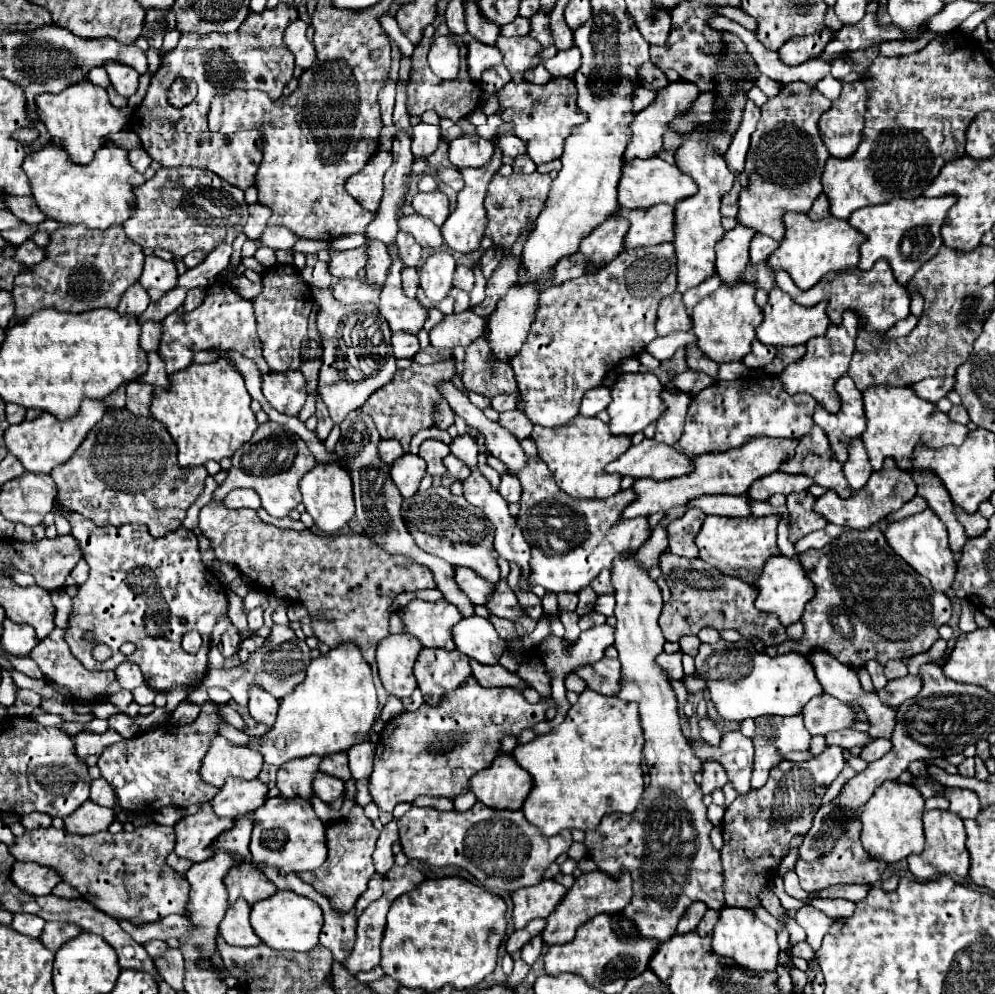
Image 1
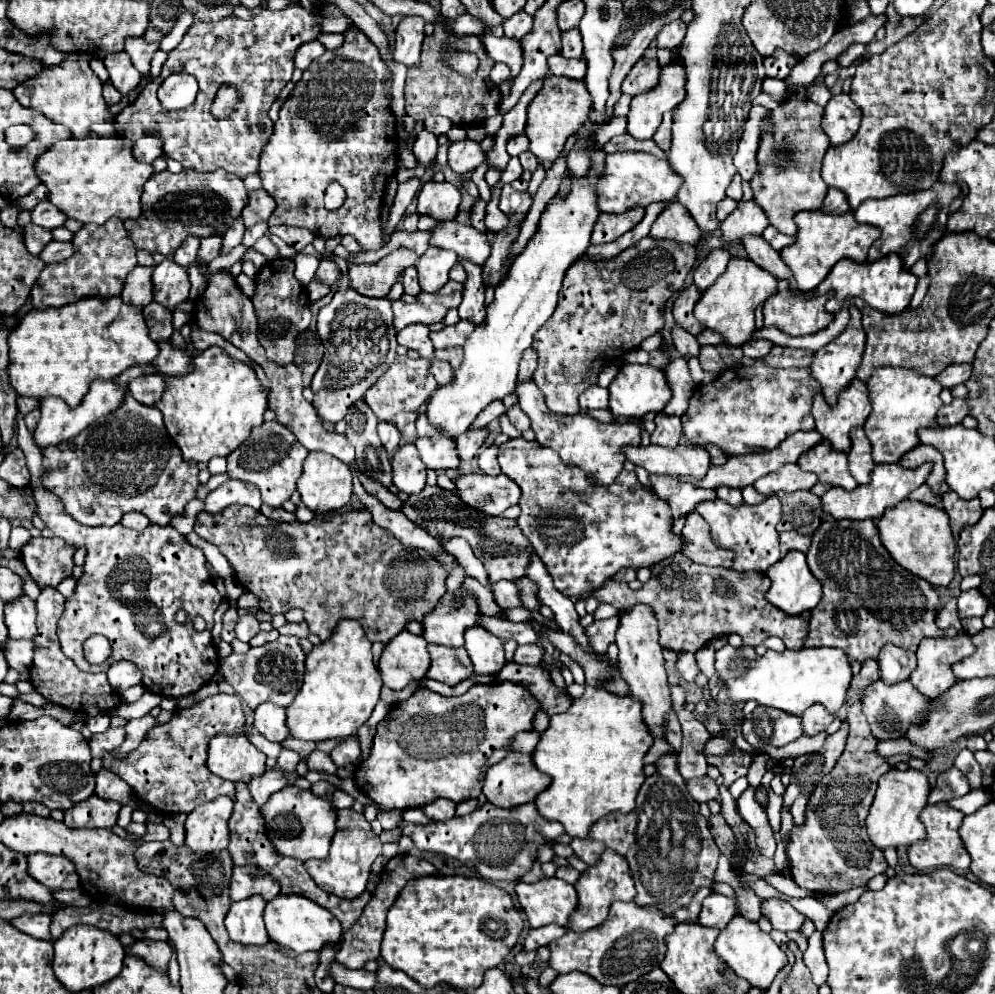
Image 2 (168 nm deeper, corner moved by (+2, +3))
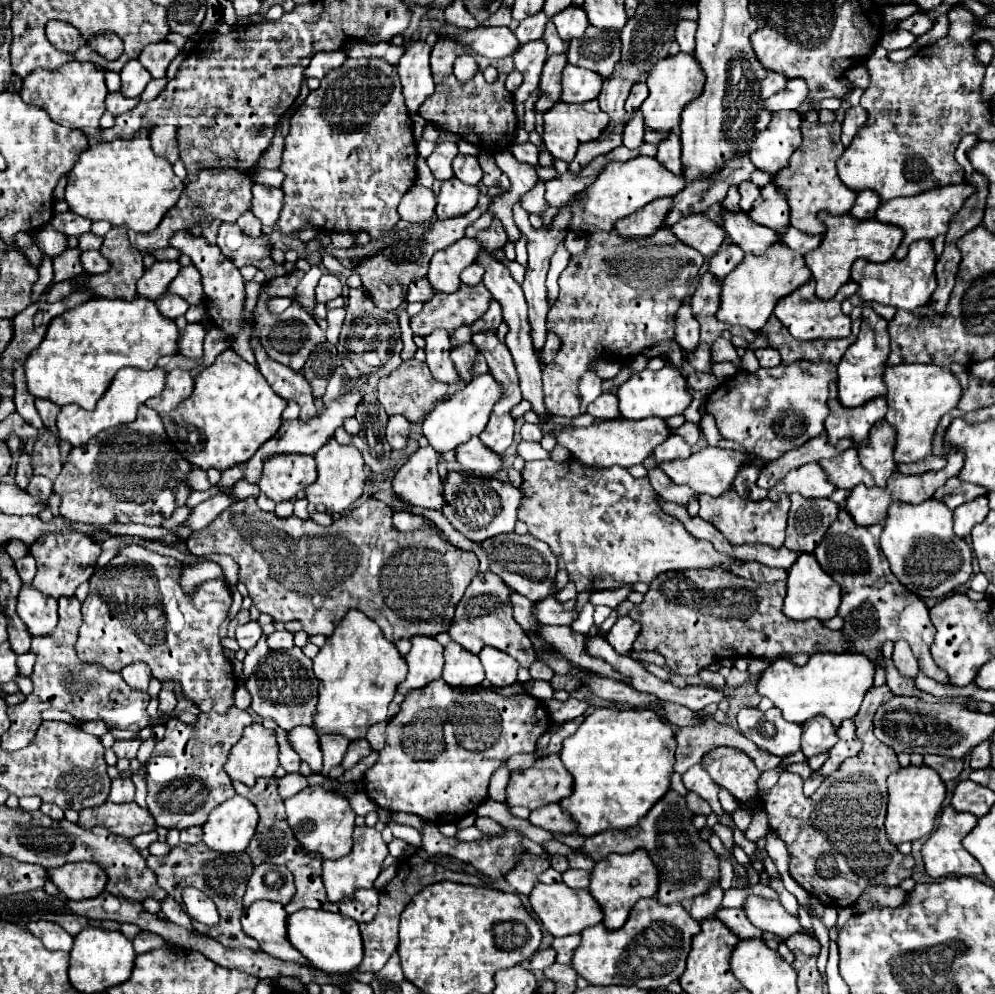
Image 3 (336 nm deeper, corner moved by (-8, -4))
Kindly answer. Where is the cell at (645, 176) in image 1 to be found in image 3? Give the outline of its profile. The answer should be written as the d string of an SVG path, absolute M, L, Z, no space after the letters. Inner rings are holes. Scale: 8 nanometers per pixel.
M635 157L625 163L611 161L605 165L605 169L597 175L595 183L583 191L583 195L577 201L571 201L569 211L573 213L569 231L579 233L597 233L597 231L611 231L615 223L637 209L645 207L647 203L659 199L659 197L675 197L679 191L683 191L685 181L681 177L671 175L659 161L653 157Z

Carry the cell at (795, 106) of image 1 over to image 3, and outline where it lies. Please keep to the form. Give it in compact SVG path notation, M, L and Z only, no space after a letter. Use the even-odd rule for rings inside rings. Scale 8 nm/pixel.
M803 121L803 145L791 155L789 167L781 169L773 181L779 185L779 191L787 195L789 207L791 207L791 225L803 233L819 235L825 233L827 227L819 219L819 213L831 213L831 215L845 215L855 205L857 193L845 187L837 175L837 159L843 155L845 147L841 143L841 123L809 123Z

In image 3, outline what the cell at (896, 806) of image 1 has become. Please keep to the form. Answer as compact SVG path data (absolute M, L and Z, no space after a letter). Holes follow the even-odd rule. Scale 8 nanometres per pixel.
M909 765L905 769L899 769L897 773L891 773L891 777L887 779L887 785L889 785L889 807L887 807L885 829L891 841L899 845L899 843L915 841L929 835L933 831L935 817L947 793L939 773L927 765L921 765L921 767Z

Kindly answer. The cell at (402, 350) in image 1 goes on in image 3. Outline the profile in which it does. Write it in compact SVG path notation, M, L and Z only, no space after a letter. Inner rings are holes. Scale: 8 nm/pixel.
M435 331L435 333L427 335L425 341L427 341L427 347L425 347L427 365L433 373L433 377L437 381L445 381L447 385L459 383L459 373L457 373L451 357L449 357L449 351L451 351L449 333Z

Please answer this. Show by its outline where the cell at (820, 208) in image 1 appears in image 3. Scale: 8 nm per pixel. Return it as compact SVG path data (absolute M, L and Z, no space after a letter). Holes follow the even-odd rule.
M863 191L863 193L857 193L857 201L855 201L855 205L853 205L849 215L857 217L857 219L873 219L875 211L879 209L879 205L881 205L879 193Z

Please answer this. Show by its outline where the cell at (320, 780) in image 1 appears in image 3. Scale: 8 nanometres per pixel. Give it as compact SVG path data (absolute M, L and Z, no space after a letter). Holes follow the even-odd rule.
M321 735L319 737L321 741L321 751L323 751L323 765L325 765L325 773L337 765L341 765L341 759L343 759L343 753L347 751L349 747L349 739L343 737L343 735Z

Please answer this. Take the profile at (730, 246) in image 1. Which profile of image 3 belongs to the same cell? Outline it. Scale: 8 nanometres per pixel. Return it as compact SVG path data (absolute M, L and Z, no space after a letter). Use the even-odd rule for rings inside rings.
M773 181L761 189L761 195L753 203L749 217L761 225L767 225L769 229L775 229L775 231L789 225L787 197L777 189L777 185Z

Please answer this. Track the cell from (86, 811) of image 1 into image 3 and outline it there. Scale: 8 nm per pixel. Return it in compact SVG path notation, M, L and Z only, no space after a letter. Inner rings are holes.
M105 801L95 809L83 809L79 811L79 825L83 829L91 829L99 825L127 839L139 833L149 833L157 827L151 813L147 813L147 809L139 807L135 801L121 803L121 805Z

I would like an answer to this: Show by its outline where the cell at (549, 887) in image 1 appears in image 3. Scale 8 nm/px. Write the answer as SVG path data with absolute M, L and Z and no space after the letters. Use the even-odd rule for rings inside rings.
M537 883L529 895L529 901L531 901L533 913L541 919L541 923L553 937L581 933L583 929L603 921L603 911L599 903L593 899L593 895L587 889L573 889L573 887L567 887L565 883L551 883L551 885Z

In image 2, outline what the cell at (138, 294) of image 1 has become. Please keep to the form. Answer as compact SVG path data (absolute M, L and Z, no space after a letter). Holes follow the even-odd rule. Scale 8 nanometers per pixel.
M135 266L133 272L129 272L125 280L125 288L121 292L121 298L131 306L147 306L153 300L153 286L151 286L151 268Z

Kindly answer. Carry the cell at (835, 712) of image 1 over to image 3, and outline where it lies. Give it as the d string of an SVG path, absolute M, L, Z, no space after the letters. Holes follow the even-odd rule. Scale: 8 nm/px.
M813 717L813 719L805 721L805 735L801 737L803 755L809 759L813 755L827 753L837 741L835 731L837 729L825 717Z

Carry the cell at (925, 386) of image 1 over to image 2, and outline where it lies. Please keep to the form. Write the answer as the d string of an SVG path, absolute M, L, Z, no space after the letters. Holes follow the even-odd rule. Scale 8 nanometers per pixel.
M957 364L957 366L945 368L941 374L935 376L935 380L937 380L943 388L953 388L953 386L957 386L957 384L963 384L963 382L969 378L969 374L971 374L971 366L969 366L969 364L965 364L965 366Z

